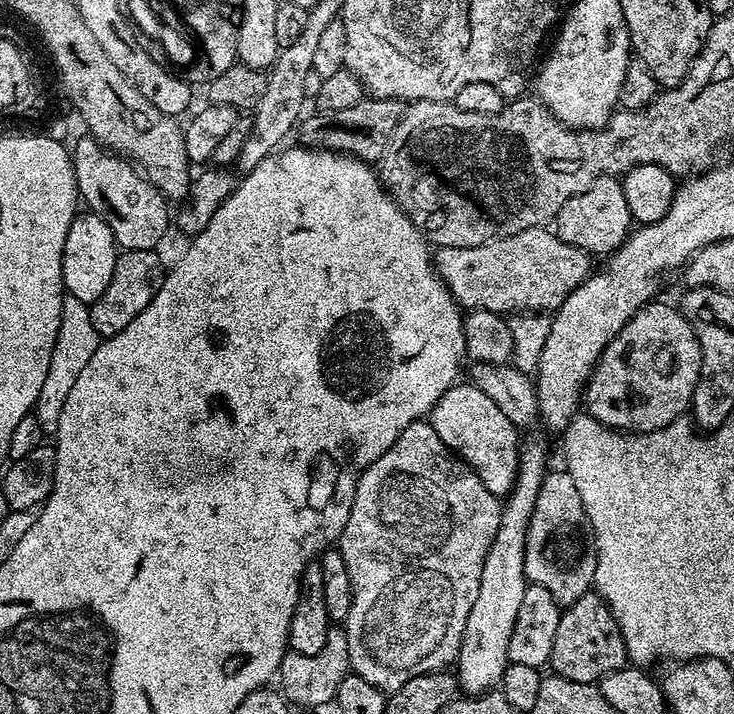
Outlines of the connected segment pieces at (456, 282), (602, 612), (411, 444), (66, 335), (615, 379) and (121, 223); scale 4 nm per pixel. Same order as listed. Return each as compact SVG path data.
M547 227L522 230L510 238L491 240L482 246L469 248L436 248L434 263L436 273L459 303L461 309L485 308L501 314L552 314L566 302L566 298L593 271L589 253L562 242L555 231Z
M595 591L582 594L560 613L558 630L554 633L554 650L550 650L548 664L555 675L570 678L570 682L596 684L603 676L629 663L628 651L616 620L606 602Z
M427 419L415 420L373 464L361 472L356 479L354 502L350 506L350 518L346 518L346 526L338 541L338 551L342 554L342 562L346 562L346 570L350 572L352 601L350 614L342 622L346 642L350 646L351 671L357 676L366 678L370 686L378 686L384 693L398 691L410 678L418 678L427 672L438 672L447 669L460 653L462 634L466 630L466 618L470 618L470 606L474 606L474 598L478 598L478 586L482 582L482 566L486 562L486 554L490 550L490 542L494 542L494 534L500 525L500 509L502 500L490 494L482 480L474 470L469 468L455 452L449 450L442 438L433 430Z
M65 295L62 302L62 322L58 326L58 342L54 342L54 354L50 354L50 370L42 382L42 391L36 399L34 414L46 434L55 434L58 430L58 418L62 418L62 406L66 406L66 397L74 387L74 381L82 374L82 369L94 358L101 336L90 322L90 307L78 298Z
M659 302L644 305L640 311L632 315L630 322L626 322L626 326L622 326L620 333L608 343L606 350L600 355L600 361L592 369L592 377L588 380L582 397L582 404L586 409L587 415L593 416L599 424L605 424L607 428L615 428L617 432L630 432L633 434L637 432L653 432L670 422L681 419L689 411L694 386L700 377L702 354L700 353L700 343L696 341L696 335L690 326L690 322L685 318L683 312L677 310L673 305L672 308L668 304L659 304Z
M88 134L82 136L76 149L73 147L70 152L79 199L88 203L87 211L95 212L110 226L121 249L155 249L156 243L167 234L168 224L170 228L169 201L131 160L109 151Z

